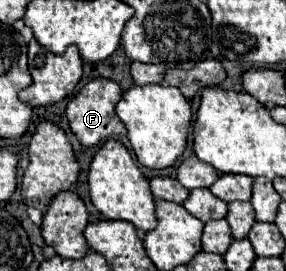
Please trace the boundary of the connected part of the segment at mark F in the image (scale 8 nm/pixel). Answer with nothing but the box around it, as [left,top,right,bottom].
[66,78,126,146]

